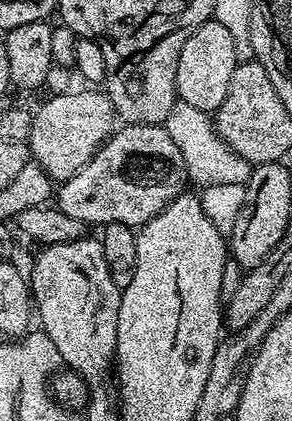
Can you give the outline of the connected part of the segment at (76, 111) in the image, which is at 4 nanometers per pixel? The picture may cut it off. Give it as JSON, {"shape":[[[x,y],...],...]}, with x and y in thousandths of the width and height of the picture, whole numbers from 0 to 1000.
{"shape":[[[284,209],[247,223],[188,223],[161,233],[106,273],[89,333],[103,373],[192,435],[212,437],[264,411],[380,325],[401,299],[401,273],[363,221],[339,209]]]}

